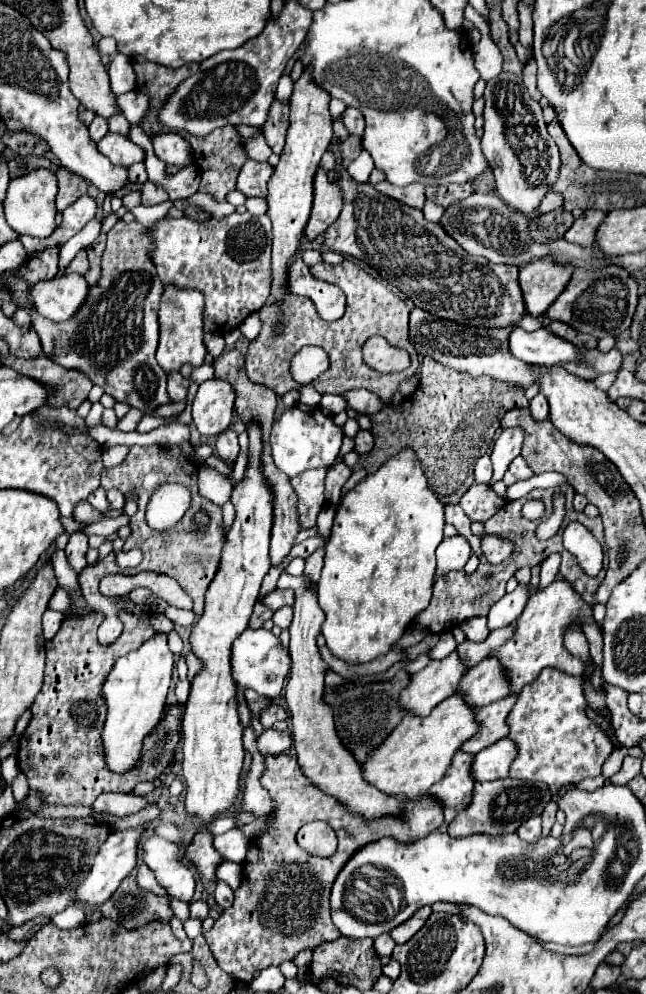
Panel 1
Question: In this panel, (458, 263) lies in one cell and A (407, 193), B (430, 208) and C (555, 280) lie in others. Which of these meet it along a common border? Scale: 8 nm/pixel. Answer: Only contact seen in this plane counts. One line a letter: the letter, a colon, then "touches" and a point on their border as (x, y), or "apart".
A: touches (396, 200)
B: touches (427, 219)
C: touches (521, 291)

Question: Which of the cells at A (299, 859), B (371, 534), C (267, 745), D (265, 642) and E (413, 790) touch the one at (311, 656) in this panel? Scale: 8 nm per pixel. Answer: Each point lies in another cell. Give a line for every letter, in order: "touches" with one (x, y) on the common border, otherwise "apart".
A: touches (341, 804)
B: touches (320, 608)
C: touches (292, 738)
D: touches (290, 669)
E: touches (377, 787)

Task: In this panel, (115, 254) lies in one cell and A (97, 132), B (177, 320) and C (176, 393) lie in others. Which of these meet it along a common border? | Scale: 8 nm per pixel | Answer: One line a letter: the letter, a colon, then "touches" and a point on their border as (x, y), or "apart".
A: apart
B: touches (158, 333)
C: touches (166, 388)

